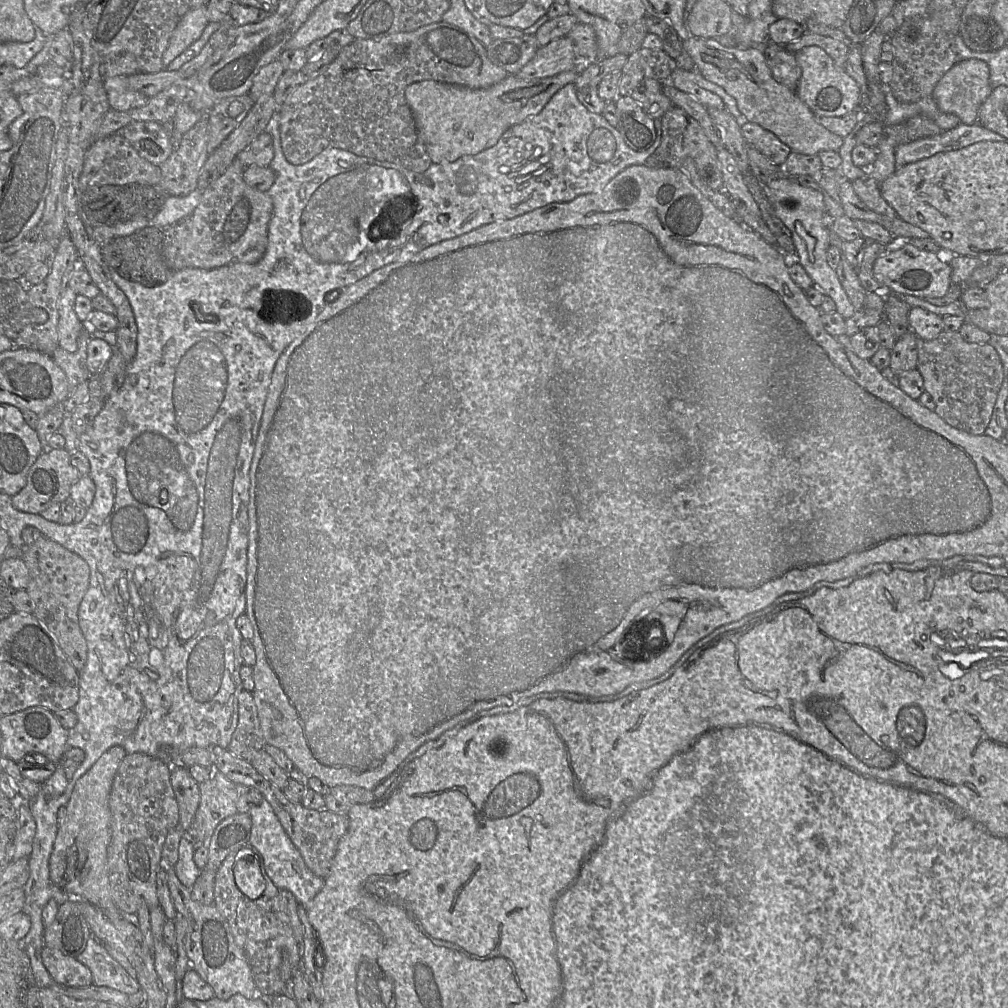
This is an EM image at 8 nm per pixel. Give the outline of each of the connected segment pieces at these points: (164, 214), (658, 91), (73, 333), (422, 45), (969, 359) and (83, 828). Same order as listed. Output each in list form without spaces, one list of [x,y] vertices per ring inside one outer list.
[[[196,188],[186,196],[166,196],[159,212],[150,220],[150,226],[166,228],[190,216],[201,200],[203,191]]]
[[[654,79],[642,81],[632,92],[631,97],[652,119],[660,119],[674,105],[663,93],[662,82]]]
[[[67,286],[60,294],[58,308],[58,337],[59,347],[68,351],[75,352],[78,348],[77,340],[85,323],[77,317],[74,304],[76,293]]]
[[[443,21],[379,40],[354,39],[323,73],[299,85],[278,108],[282,151],[293,165],[309,162],[328,147],[337,147],[359,156],[392,162],[414,172],[424,172],[433,162],[419,138],[405,89],[412,83],[425,80],[482,89],[501,82],[508,75],[489,60],[487,48],[473,35]]]
[[[942,331],[933,340],[917,340],[918,365],[925,391],[935,402],[934,412],[946,423],[973,435],[984,434],[1003,383],[1002,361],[989,343],[966,342],[958,331]]]
[[[121,746],[106,750],[76,782],[65,805],[66,816],[58,827],[49,860],[51,882],[74,899],[86,900],[101,909],[116,909],[111,897],[107,848],[111,838],[109,796],[113,779],[126,756]]]

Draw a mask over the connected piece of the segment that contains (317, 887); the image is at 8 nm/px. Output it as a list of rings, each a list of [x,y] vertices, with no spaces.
[[[265,798],[259,805],[251,806],[249,814],[251,816],[252,826],[248,844],[251,845],[257,851],[258,860],[259,856],[263,860],[265,871],[271,879],[271,881],[273,882],[273,884],[277,888],[279,888],[279,890],[285,889],[292,892],[297,902],[299,902],[305,907],[323,888],[324,879],[314,875],[306,866],[299,850],[289,838],[288,834],[281,825],[278,817],[276,816],[273,808]]]

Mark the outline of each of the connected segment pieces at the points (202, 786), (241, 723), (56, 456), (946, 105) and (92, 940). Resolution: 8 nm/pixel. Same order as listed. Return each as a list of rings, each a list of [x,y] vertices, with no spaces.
[[[211,769],[211,777],[199,784],[200,803],[191,827],[185,832],[195,845],[208,843],[216,826],[237,812],[240,787],[220,771]]]
[[[243,689],[238,696],[238,724],[226,749],[234,756],[250,761],[265,743],[253,695]]]
[[[65,448],[44,449],[31,466],[24,488],[12,496],[12,504],[14,508],[19,511],[40,514],[56,503],[71,501],[69,498],[70,489],[80,477],[81,474],[77,468],[72,465],[70,454]]]
[[[974,58],[961,60],[940,78],[931,96],[941,112],[957,116],[963,124],[974,124],[978,122],[980,106],[993,90],[989,76],[986,62]]]
[[[91,935],[76,959],[90,969],[95,986],[107,986],[128,995],[141,989],[137,980],[127,973],[94,935]]]

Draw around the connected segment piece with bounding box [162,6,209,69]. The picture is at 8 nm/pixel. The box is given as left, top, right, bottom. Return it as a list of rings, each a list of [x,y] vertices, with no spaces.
[[[206,6],[193,9],[181,18],[163,53],[164,69],[202,35],[208,23]]]

